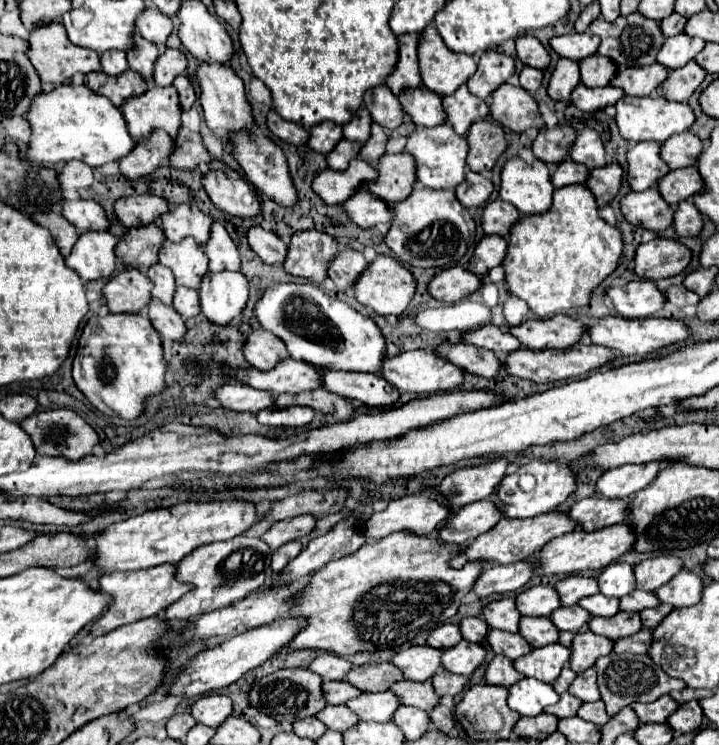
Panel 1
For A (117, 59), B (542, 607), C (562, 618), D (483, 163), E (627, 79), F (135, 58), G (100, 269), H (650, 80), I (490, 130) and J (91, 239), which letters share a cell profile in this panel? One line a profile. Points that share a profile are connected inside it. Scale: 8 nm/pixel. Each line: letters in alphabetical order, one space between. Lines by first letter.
A
B
C
D I
E H
F
G J

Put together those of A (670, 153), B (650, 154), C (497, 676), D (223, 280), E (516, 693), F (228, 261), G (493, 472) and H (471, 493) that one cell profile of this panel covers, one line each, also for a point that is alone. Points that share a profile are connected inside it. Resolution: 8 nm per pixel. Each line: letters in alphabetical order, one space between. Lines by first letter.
A
B
C
D
E
F
G H

